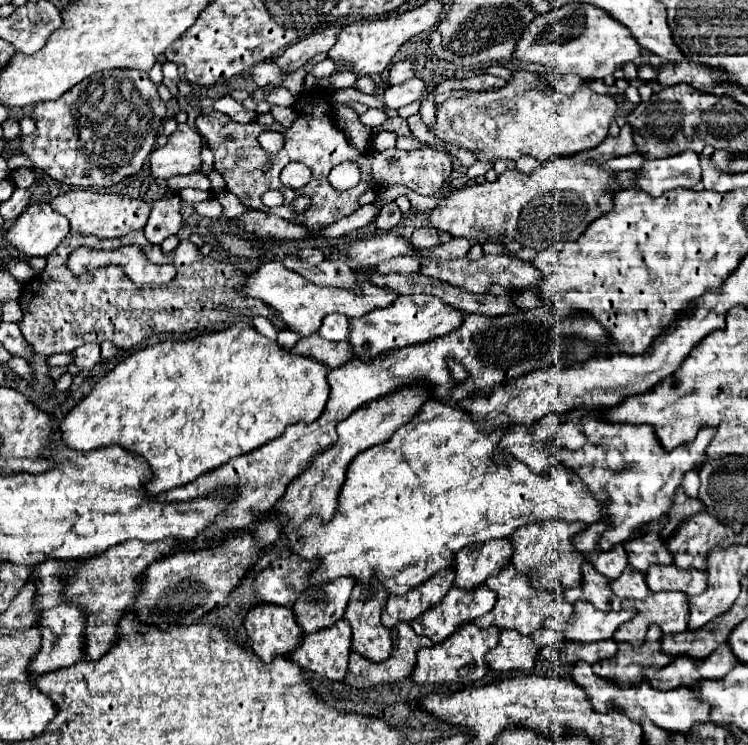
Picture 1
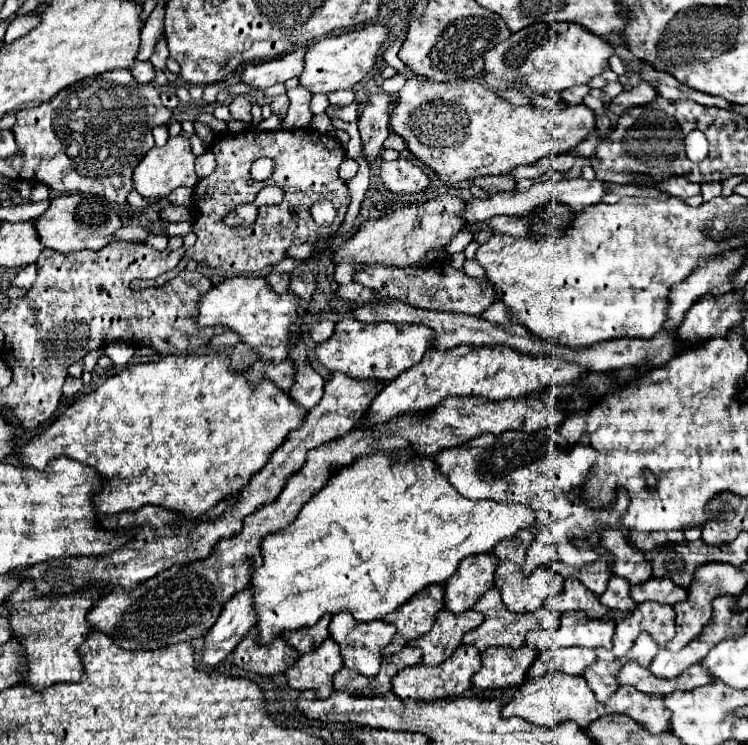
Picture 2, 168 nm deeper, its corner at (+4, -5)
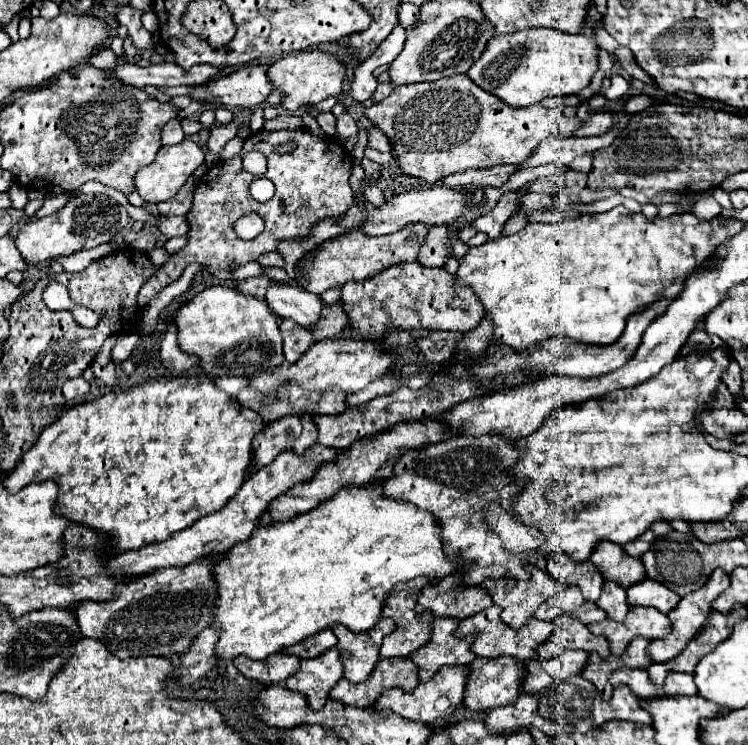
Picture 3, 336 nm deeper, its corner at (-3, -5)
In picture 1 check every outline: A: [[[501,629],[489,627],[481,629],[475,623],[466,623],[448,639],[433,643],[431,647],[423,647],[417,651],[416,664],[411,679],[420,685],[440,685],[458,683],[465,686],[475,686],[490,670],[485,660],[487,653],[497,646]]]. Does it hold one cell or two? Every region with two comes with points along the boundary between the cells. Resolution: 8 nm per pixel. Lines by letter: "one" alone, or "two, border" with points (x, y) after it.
A: one

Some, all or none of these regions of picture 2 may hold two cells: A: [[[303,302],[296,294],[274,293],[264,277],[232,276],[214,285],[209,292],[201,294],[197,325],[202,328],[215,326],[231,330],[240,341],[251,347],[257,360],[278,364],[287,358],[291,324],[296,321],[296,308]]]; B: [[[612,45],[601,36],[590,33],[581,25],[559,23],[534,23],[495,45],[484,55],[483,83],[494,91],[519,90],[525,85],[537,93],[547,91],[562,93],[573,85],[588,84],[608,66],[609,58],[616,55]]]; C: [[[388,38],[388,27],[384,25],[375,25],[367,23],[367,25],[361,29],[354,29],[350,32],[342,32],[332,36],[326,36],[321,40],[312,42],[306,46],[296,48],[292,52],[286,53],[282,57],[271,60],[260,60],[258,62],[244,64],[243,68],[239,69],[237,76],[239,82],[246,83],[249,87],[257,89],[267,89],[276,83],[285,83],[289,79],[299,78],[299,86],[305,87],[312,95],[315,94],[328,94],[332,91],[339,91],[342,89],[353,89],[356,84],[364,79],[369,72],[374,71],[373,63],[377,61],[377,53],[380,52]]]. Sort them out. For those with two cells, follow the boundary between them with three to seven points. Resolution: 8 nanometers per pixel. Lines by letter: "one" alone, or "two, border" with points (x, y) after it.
A: one
B: one
C: two, border (307, 45), (303, 61), (299, 77)

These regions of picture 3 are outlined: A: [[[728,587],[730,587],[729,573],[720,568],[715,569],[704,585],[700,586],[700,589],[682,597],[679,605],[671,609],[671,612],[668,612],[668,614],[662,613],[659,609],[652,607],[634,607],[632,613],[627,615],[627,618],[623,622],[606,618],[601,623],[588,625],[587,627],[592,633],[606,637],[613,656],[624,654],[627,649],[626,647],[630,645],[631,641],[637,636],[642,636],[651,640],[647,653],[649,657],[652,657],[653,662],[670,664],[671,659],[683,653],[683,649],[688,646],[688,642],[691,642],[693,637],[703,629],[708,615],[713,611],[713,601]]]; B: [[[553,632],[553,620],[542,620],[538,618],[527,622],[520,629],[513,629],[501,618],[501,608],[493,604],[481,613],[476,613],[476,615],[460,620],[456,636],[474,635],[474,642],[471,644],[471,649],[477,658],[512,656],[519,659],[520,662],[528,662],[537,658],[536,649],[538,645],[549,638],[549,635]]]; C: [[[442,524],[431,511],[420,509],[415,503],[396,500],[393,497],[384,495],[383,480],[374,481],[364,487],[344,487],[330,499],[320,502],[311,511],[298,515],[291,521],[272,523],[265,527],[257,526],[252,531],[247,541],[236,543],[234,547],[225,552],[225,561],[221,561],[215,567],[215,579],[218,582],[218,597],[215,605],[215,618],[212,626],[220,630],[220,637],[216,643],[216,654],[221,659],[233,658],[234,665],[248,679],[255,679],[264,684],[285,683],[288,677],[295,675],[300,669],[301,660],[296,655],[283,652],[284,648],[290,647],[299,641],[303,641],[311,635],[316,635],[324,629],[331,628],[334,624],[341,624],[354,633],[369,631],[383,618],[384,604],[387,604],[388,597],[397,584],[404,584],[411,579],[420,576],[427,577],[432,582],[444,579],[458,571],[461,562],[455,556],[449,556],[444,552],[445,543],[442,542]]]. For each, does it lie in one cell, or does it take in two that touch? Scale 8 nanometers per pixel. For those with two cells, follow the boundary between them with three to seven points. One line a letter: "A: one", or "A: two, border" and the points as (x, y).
A: two, border (667, 614), (671, 622), (671, 631), (665, 637), (651, 640)
B: one
C: two, border (282, 652), (275, 652), (262, 659), (254, 659), (245, 654), (238, 654), (233, 658)

